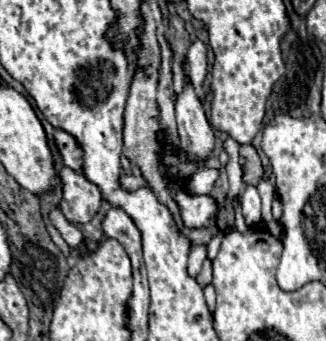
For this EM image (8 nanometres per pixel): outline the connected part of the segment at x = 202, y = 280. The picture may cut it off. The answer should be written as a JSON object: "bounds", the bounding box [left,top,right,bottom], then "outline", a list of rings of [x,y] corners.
{"bounds":[196,260,212,288],"outline":[[[204,260],[202,270],[200,270],[200,274],[196,276],[196,282],[204,288],[204,286],[210,284],[210,280],[212,280],[212,262],[210,262],[210,260]]]}

